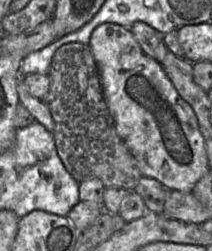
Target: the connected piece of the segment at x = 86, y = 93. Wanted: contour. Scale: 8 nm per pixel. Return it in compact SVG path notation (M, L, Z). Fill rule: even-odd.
M72 42L61 46L54 54L49 71L50 88L43 100L32 97L26 89L24 77L19 73L16 89L19 103L34 117L35 121L43 125L52 133L57 153L67 172L78 182L97 178L106 188L120 187L133 191L142 174L136 159L119 137L113 118L105 102L98 68L88 45Z

